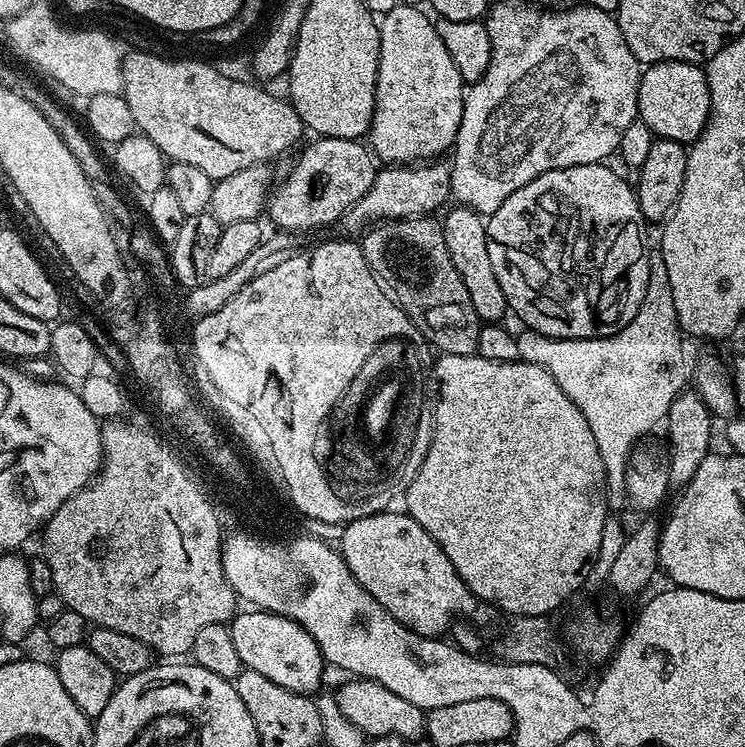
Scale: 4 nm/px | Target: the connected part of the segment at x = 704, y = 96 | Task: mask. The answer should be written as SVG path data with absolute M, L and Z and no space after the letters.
M663 60L647 65L641 71L636 115L646 126L650 126L653 137L691 145L702 134L709 114L708 73L701 65Z

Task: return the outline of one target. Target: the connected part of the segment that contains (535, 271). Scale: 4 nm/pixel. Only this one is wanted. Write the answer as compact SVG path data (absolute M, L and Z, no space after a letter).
M607 163L583 164L582 166L570 166L550 170L522 186L522 190L514 190L498 210L487 217L488 249L490 250L490 262L494 266L494 274L502 285L502 294L506 294L508 307L521 320L525 329L533 332L541 332L554 338L566 338L567 340L589 340L595 336L613 336L617 328L626 327L638 314L638 310L644 301L644 295L648 289L648 252L644 248L644 227L646 221L640 203L636 200L635 187L627 184L616 172L608 169Z

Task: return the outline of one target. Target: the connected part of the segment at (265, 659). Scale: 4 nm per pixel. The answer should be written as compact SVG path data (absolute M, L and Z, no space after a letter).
M240 610L230 621L230 638L234 638L234 647L243 667L258 670L270 682L294 690L312 694L324 676L326 661L320 647L310 638L310 634L298 622L285 616L263 610Z

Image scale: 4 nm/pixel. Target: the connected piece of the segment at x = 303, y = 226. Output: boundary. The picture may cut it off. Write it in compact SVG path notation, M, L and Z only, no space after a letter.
M326 136L313 139L313 141L313 144L293 162L292 169L284 176L284 181L281 184L279 181L273 187L266 201L266 216L269 216L280 227L277 229L288 234L308 232L311 228L324 228L335 220L337 223L364 197L378 171L378 164L373 153L365 145L364 149L360 140L343 140Z

